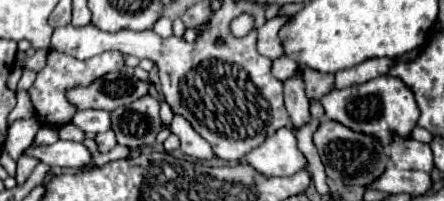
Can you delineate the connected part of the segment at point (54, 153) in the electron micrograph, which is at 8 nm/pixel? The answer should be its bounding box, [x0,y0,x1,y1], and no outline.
[24,141,90,169]

